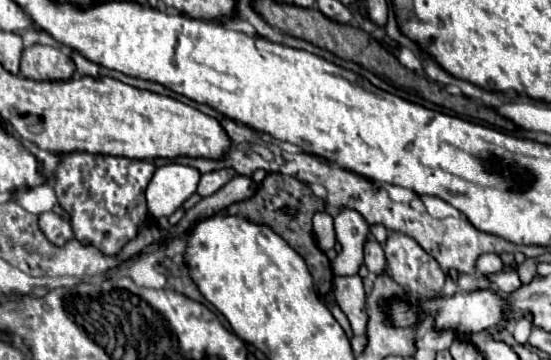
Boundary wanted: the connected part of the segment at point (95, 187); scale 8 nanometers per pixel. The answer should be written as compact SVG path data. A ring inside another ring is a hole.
M83 151L63 155L61 163L55 169L55 195L59 205L69 213L69 221L75 233L75 239L81 245L93 245L107 257L117 257L125 243L139 235L141 225L147 221L147 203L145 203L145 189L155 173L155 165L141 159L127 159L127 157L113 157L113 155L91 155Z

